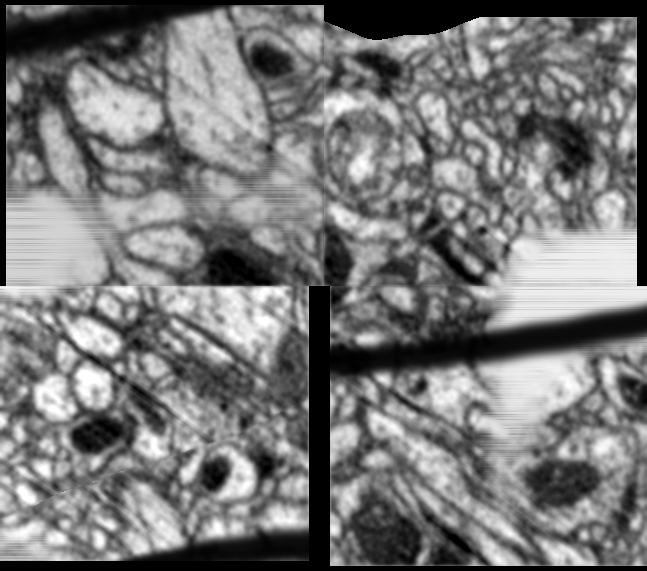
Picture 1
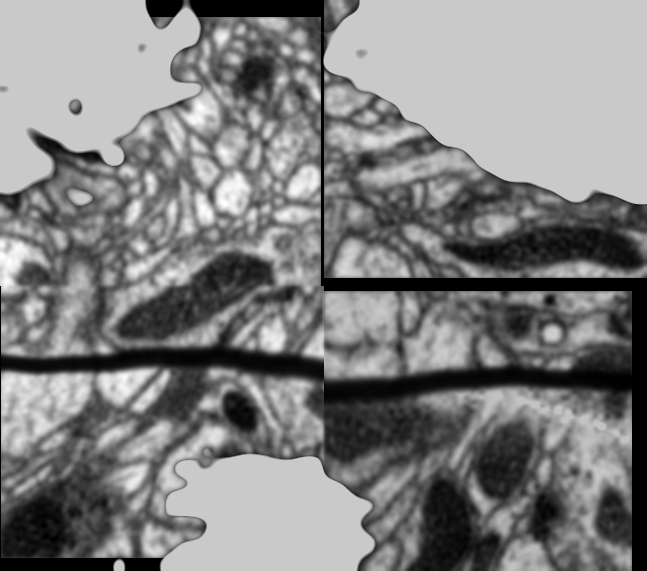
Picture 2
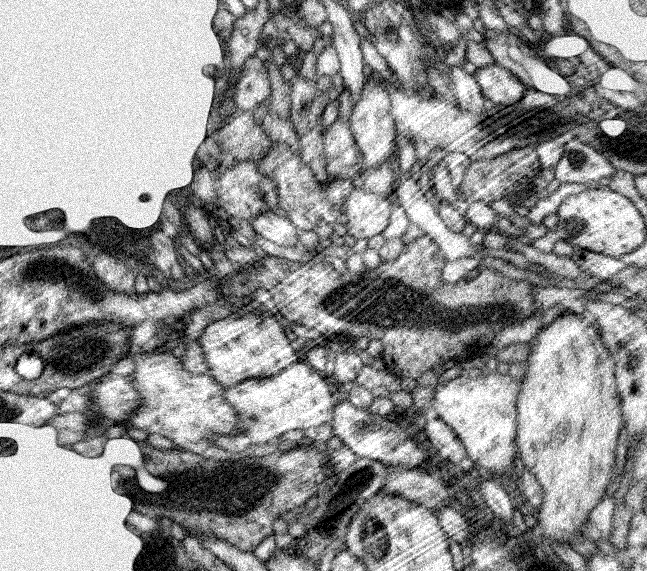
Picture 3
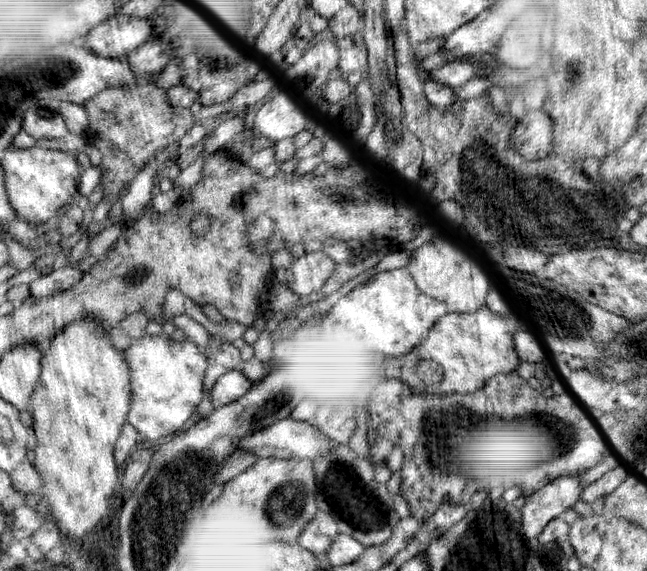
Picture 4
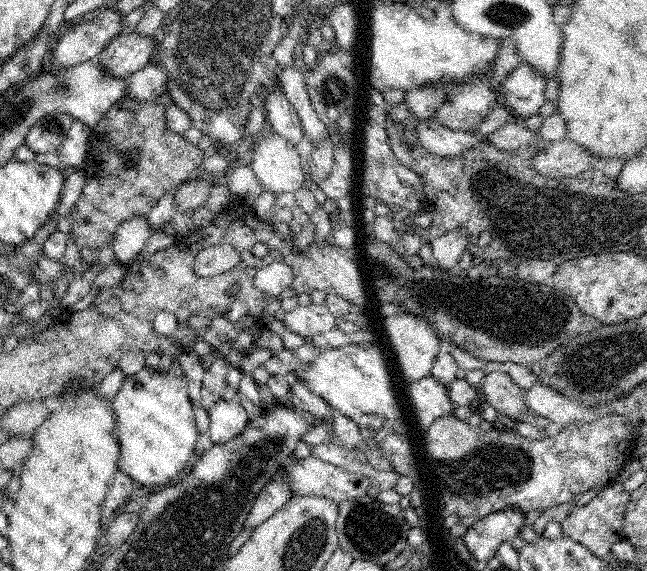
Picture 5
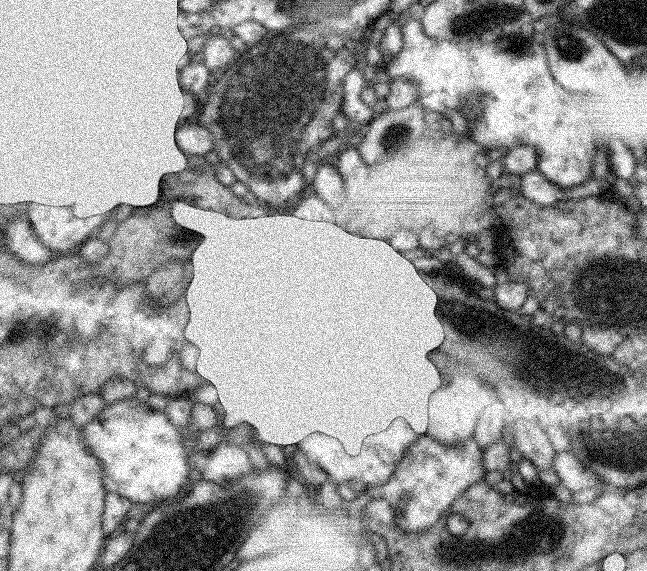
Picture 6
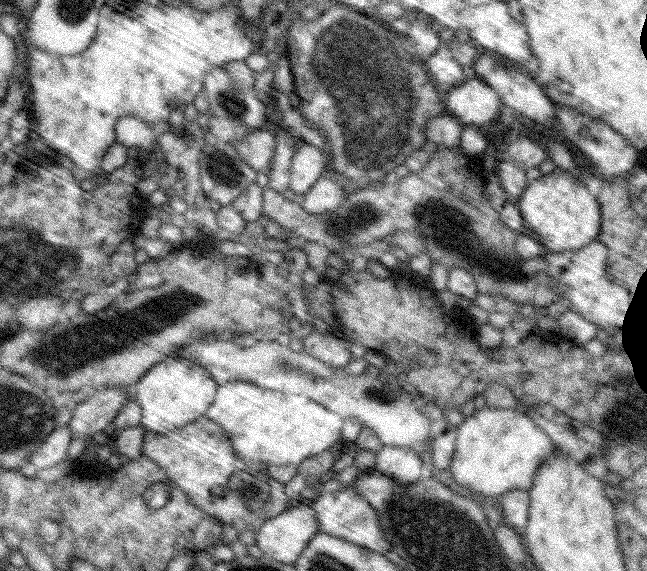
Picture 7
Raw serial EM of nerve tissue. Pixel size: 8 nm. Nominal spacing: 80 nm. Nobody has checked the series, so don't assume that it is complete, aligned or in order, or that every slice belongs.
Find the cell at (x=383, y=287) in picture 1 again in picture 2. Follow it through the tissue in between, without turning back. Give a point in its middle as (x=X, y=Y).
(x=441, y=189)

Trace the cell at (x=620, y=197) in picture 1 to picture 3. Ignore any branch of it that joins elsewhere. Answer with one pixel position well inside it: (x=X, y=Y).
(x=343, y=160)

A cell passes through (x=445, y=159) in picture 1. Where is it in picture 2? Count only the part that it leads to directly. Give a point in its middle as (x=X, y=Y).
(x=339, y=101)

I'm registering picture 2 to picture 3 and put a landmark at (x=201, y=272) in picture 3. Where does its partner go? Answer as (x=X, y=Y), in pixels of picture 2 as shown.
(x=392, y=207)

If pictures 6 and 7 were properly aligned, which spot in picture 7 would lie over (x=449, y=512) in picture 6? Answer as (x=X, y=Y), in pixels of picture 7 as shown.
(x=167, y=484)

